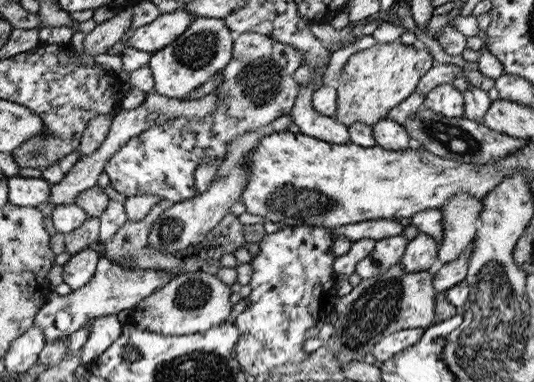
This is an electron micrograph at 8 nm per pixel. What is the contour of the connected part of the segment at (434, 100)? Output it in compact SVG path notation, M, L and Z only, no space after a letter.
M445 83L437 85L430 89L423 95L423 100L421 105L426 109L431 109L434 113L438 115L443 115L444 117L462 117L463 115L463 92L456 90L451 83Z

